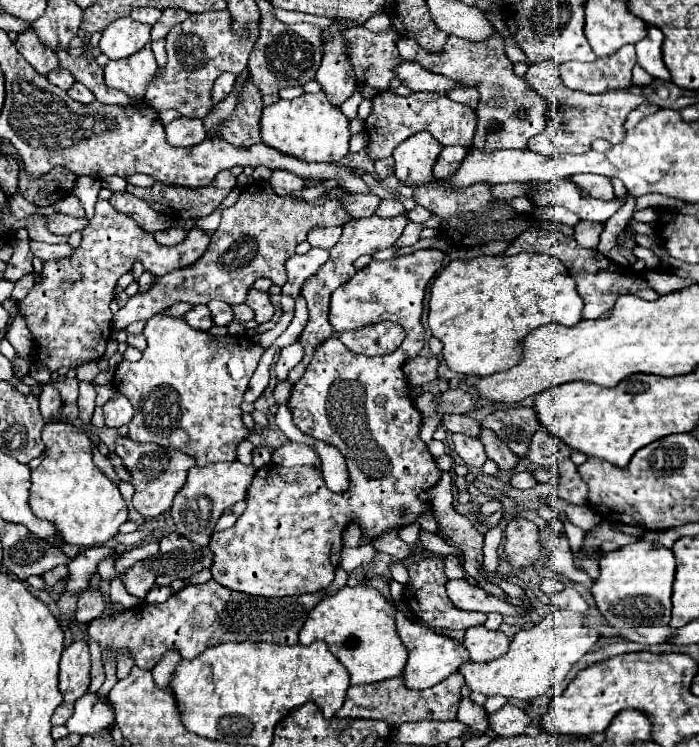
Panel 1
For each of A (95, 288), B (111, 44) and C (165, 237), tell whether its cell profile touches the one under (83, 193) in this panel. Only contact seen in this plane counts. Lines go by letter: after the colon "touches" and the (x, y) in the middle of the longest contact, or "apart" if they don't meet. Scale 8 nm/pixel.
A: touches (94, 210)
B: apart
C: apart

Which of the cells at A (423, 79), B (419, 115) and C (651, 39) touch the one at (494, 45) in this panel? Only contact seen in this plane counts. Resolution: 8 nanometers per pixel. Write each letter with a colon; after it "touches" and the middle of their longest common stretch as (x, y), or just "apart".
A: touches (433, 71)
B: touches (476, 127)
C: apart

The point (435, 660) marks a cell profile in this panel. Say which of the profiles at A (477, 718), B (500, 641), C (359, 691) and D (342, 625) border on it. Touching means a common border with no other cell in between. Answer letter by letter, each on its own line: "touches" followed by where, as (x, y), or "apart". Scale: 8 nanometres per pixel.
A: apart
B: touches (467, 650)
C: touches (426, 687)
D: touches (401, 640)

